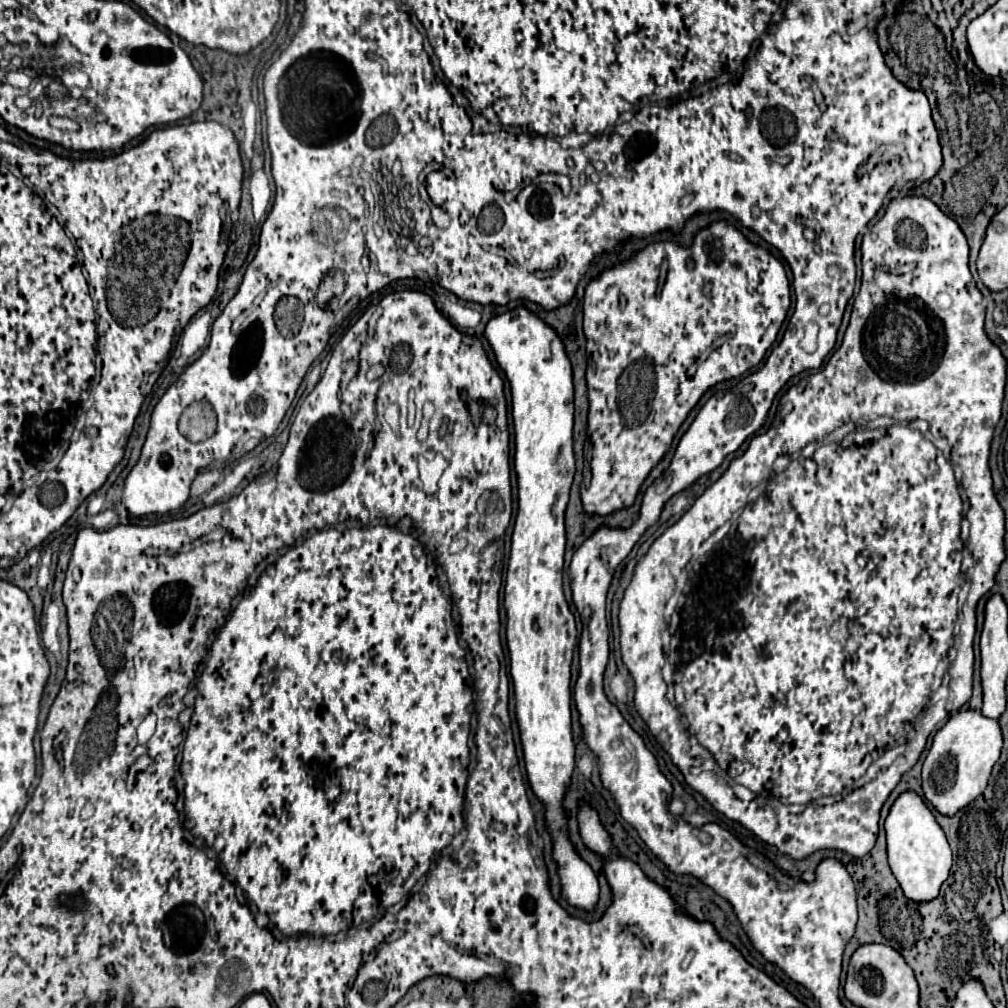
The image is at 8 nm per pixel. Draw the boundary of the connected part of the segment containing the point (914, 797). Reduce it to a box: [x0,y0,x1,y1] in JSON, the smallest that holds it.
[885,790,953,902]

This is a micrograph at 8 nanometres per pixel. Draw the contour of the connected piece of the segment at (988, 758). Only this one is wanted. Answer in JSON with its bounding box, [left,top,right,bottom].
[923,710,1001,814]

